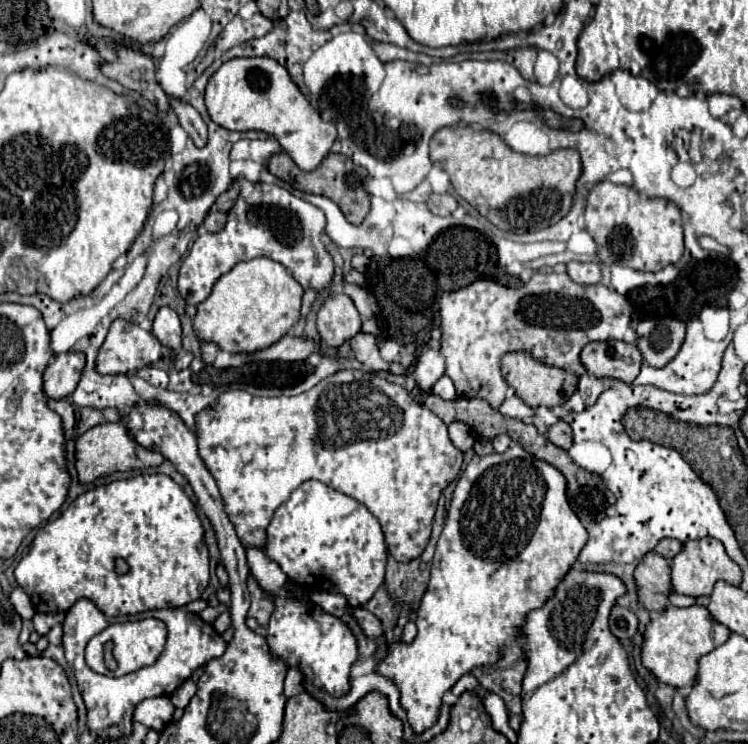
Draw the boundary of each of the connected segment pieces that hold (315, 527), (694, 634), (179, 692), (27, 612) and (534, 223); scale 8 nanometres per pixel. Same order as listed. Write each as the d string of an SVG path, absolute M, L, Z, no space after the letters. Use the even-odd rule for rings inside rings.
M305 481L278 507L267 527L265 553L305 591L343 593L351 607L361 607L371 599L383 583L387 565L379 521L367 507L321 481Z
M691 605L691 607L665 607L659 615L655 615L645 633L643 633L643 647L641 647L641 663L647 667L659 681L671 687L691 687L695 685L697 677L697 661L699 657L707 655L715 647L719 647L729 637L729 629L717 623L705 607Z
M192 679L185 680L180 687L170 696L171 702L176 708L184 709L195 695L197 686Z
M15 587L15 589L11 591L11 595L9 595L9 601L11 601L11 605L15 607L15 611L17 611L23 619L33 619L35 611L33 611L33 605L31 605L29 597L23 593L23 589Z
M445 127L439 129L429 143L429 157L433 165L439 165L449 173L453 189L473 205L485 219L489 219L495 227L511 233L527 233L537 231L547 225L557 223L571 209L575 183L581 173L581 159L575 149L559 149L551 151L543 157L531 157L523 153L515 153L499 135L489 131L473 131L471 127Z

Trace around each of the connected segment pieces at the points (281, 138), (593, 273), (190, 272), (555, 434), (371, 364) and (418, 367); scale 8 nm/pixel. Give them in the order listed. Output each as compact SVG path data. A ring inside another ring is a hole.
M269 57L229 59L209 79L205 89L205 105L213 123L229 131L257 129L273 135L285 153L303 169L313 171L337 137L333 123L325 123L309 105L297 85L291 81L287 69Z
M567 263L567 275L579 285L595 285L601 281L601 269L597 263Z
M243 177L237 179L239 197L231 211L227 213L227 225L221 233L201 235L187 259L181 263L179 271L179 293L181 297L197 305L211 293L215 277L221 277L239 261L249 261L255 257L269 257L279 261L291 275L305 287L323 291L333 281L333 257L325 249L321 235L325 233L325 215L319 207L291 195L287 189L269 183L251 183Z
M559 421L559 423L555 423L555 425L547 431L547 437L549 437L549 441L555 443L557 447L569 449L571 443L573 443L573 429L571 429L565 421Z
M357 333L351 341L351 347L355 351L355 357L371 371L391 371L395 375L405 375L405 367L399 363L385 363L379 357L379 347L377 347L377 339L373 335L367 333Z
M425 349L417 363L415 363L415 381L417 381L417 387L427 393L431 391L431 387L435 385L435 381L439 377L443 377L445 373L445 361L441 357L439 351L435 349Z

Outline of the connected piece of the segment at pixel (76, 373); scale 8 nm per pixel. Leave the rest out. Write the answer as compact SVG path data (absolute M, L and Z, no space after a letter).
M61 353L53 363L47 365L43 373L43 393L49 399L63 399L75 391L79 383L85 357L81 353Z

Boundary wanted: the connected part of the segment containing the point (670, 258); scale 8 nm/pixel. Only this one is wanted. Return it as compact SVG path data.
M599 181L587 195L585 229L597 243L597 257L605 265L623 265L637 271L659 271L683 255L683 219L675 203L647 199L633 187Z

